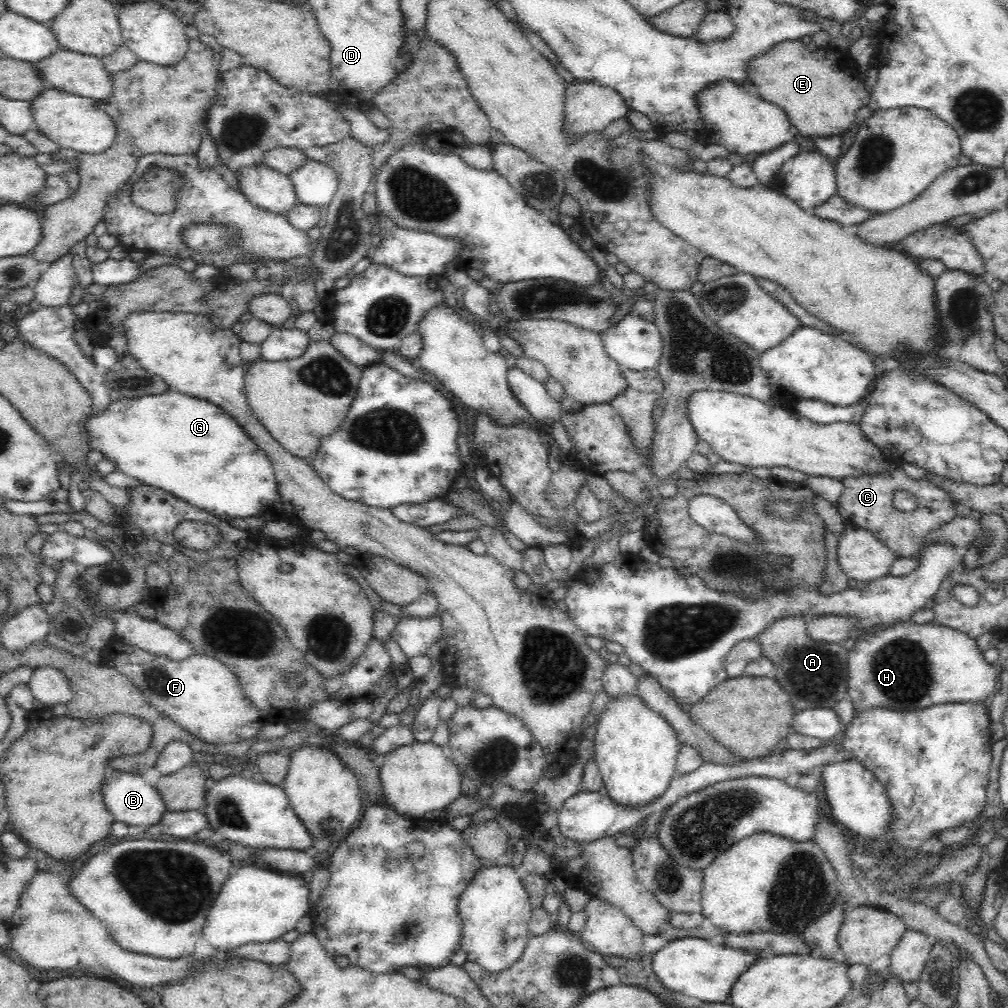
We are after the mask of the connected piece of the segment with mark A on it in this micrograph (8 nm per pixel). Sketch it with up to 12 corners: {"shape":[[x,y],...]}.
{"shape":[[785,614],[753,637],[794,710],[848,699],[849,650]]}

